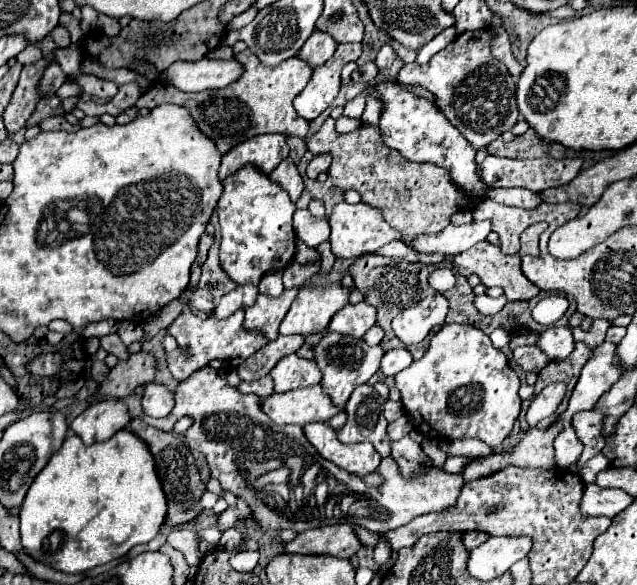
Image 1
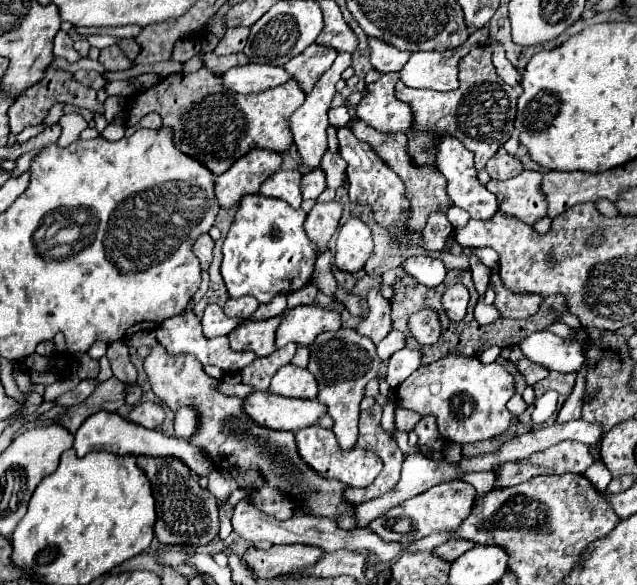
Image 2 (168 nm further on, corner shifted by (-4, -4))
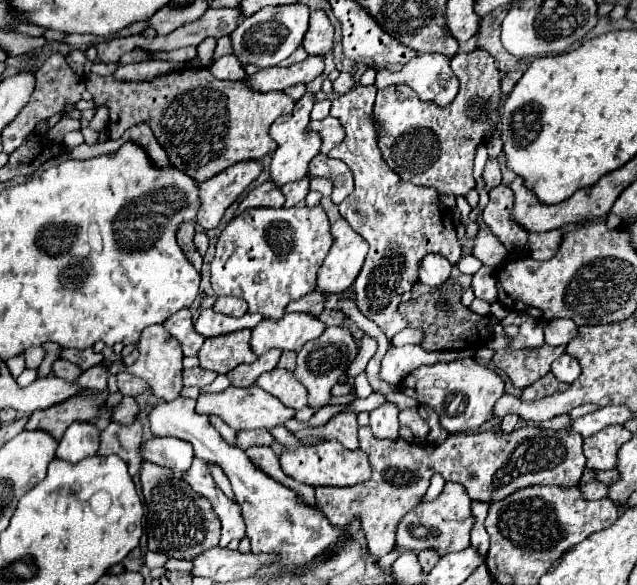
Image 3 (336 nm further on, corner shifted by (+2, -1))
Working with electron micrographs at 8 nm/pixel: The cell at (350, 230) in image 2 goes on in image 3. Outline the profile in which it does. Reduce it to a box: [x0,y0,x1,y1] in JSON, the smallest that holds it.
[318,220,368,294]

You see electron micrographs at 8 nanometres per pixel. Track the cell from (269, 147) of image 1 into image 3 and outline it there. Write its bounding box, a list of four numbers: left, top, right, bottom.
[198,160,262,230]

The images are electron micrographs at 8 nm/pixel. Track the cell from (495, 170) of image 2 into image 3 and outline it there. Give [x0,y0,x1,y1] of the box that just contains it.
[484,158,502,188]

